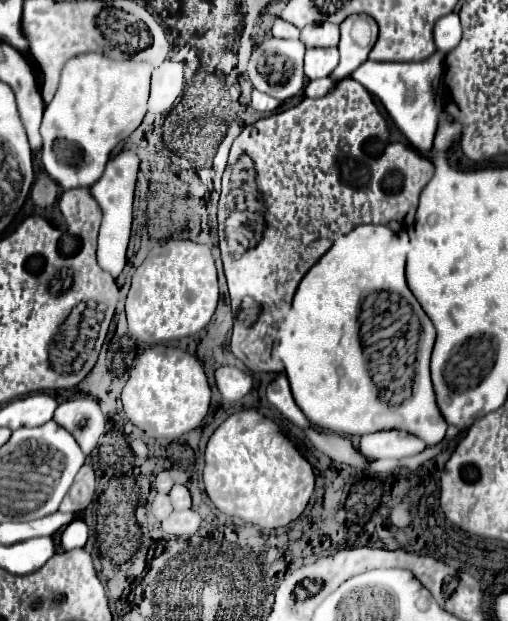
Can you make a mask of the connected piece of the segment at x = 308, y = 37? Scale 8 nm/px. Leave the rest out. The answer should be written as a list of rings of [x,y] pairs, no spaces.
[[[330,22],[310,24],[302,28],[300,40],[306,44],[306,48],[332,48],[340,40],[340,30],[336,24]]]

